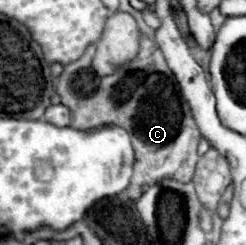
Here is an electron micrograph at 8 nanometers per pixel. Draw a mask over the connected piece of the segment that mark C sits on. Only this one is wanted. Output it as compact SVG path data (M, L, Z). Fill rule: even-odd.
M141 38L139 54L123 70L103 76L101 84L91 98L63 98L63 104L71 110L71 128L93 130L105 124L119 126L133 136L135 168L129 184L131 202L139 200L143 188L157 184L163 176L175 176L175 180L193 180L195 164L199 160L197 144L201 132L191 116L189 104L181 98L179 86L169 70L161 50L149 38Z

